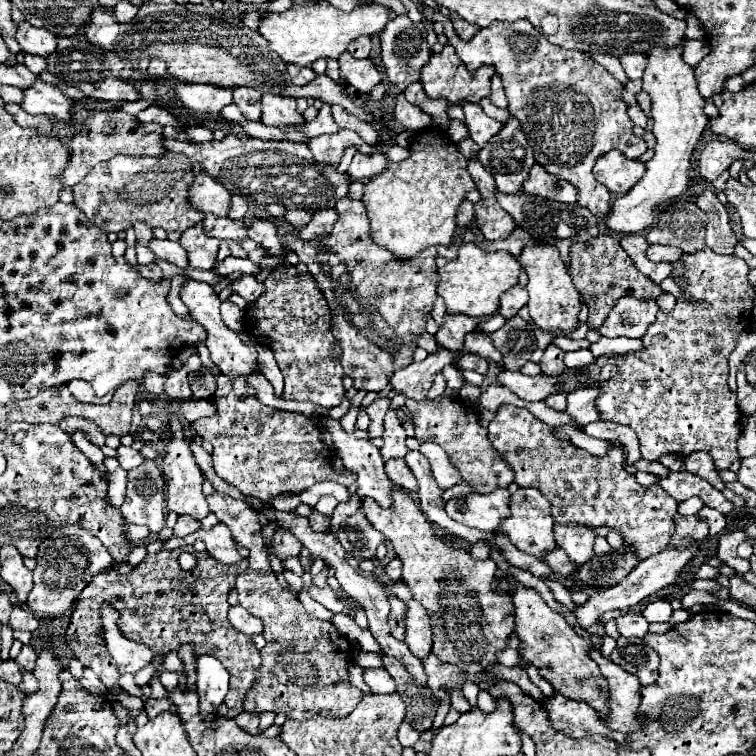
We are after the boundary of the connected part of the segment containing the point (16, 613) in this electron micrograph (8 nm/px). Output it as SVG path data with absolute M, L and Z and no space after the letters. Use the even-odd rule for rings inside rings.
M14 606L12 614L10 614L10 626L14 630L36 630L38 628L38 620L30 610L24 610L20 606Z

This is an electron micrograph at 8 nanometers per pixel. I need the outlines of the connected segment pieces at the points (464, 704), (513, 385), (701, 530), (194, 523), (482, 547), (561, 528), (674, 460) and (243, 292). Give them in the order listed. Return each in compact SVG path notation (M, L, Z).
M452 690L450 700L452 700L452 708L456 708L460 714L464 714L464 712L468 712L468 710L472 708L472 706L470 706L470 702L464 698L462 690Z
M502 370L498 374L498 384L510 388L514 394L518 394L522 400L544 400L550 394L556 394L558 378L548 378L546 374L538 376L524 376L522 372L508 372Z
M676 513L674 516L676 524L672 546L686 546L690 542L702 542L708 536L708 524L704 520L698 520L696 516L681 516Z
M178 516L178 522L174 526L174 536L176 538L184 538L184 536L196 532L196 530L200 530L200 522L196 518L192 518L192 516Z
M478 540L470 549L470 554L476 559L486 559L489 557L490 548L486 541Z
M556 524L554 540L568 554L568 558L572 558L572 562L582 564L594 554L592 550L594 550L594 540L596 540L596 528Z
M664 454L658 461L666 466L671 472L685 471L683 458L680 455Z
M240 276L236 280L230 282L228 286L232 292L240 294L246 302L254 302L262 292L264 292L264 286L260 282L254 280L254 276Z

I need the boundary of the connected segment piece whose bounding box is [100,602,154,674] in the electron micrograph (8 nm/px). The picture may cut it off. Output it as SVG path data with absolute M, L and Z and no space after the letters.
M104 602L100 606L100 620L102 620L108 652L114 658L118 672L134 674L140 668L144 668L152 660L154 654L148 646L128 640L118 628L118 618L120 618L120 612L112 604Z

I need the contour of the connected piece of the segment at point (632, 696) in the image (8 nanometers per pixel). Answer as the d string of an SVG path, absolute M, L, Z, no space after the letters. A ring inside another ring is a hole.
M598 650L592 652L592 660L598 664L604 680L608 682L608 710L610 710L610 714L606 714L606 718L604 718L606 726L610 726L612 730L618 730L622 734L630 734L630 732L640 730L640 718L636 714L636 710L640 706L640 694L638 694L640 682L638 682L638 678L628 674L620 666L616 666L610 658L604 658Z

